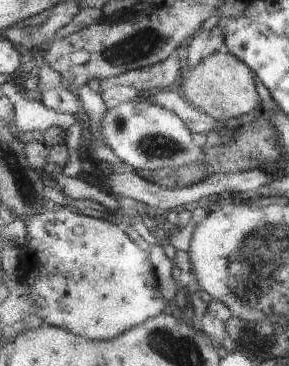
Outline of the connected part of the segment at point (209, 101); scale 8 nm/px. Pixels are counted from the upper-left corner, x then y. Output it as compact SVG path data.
M217 53L207 57L199 66L191 68L191 75L181 81L179 88L187 100L205 111L213 120L237 123L241 116L263 110L262 98L256 90L252 69L233 53Z

